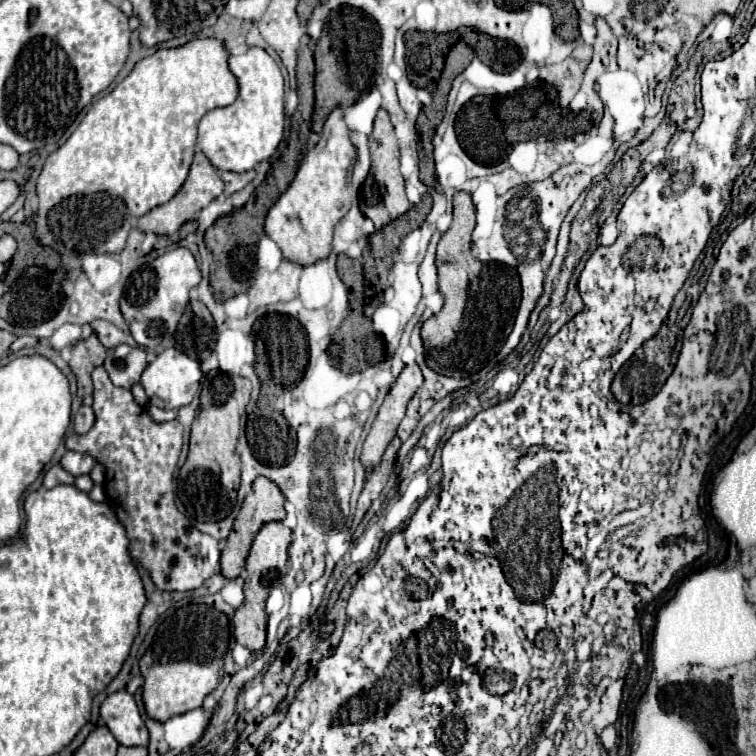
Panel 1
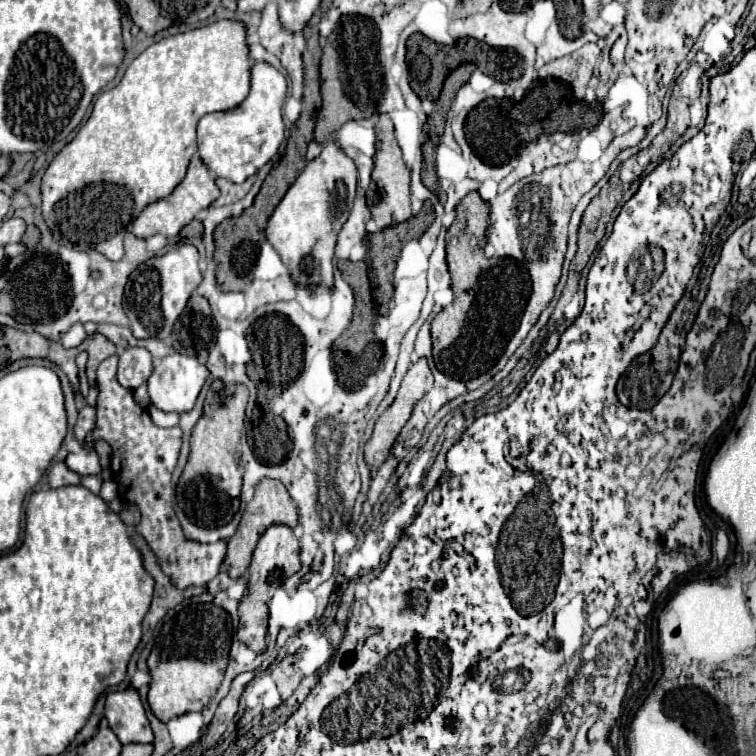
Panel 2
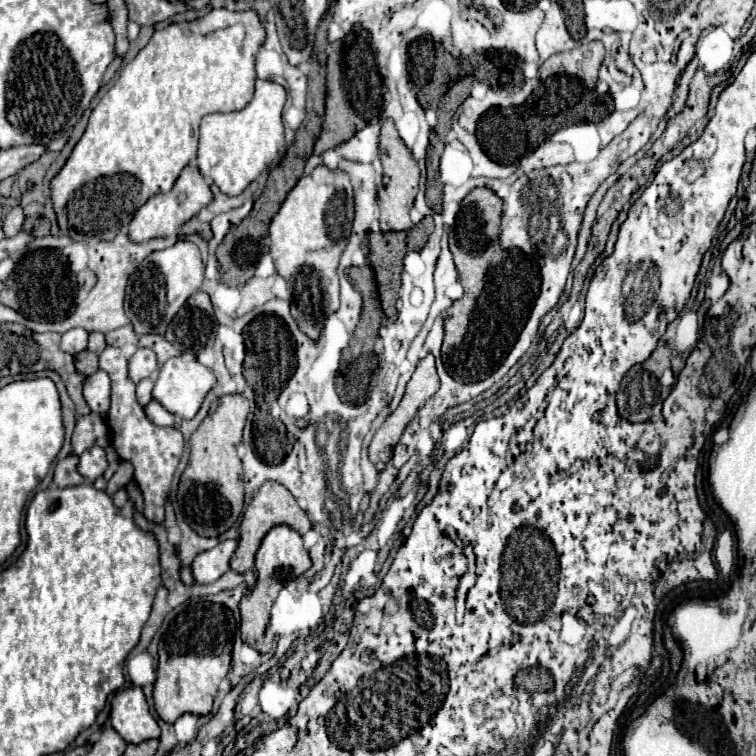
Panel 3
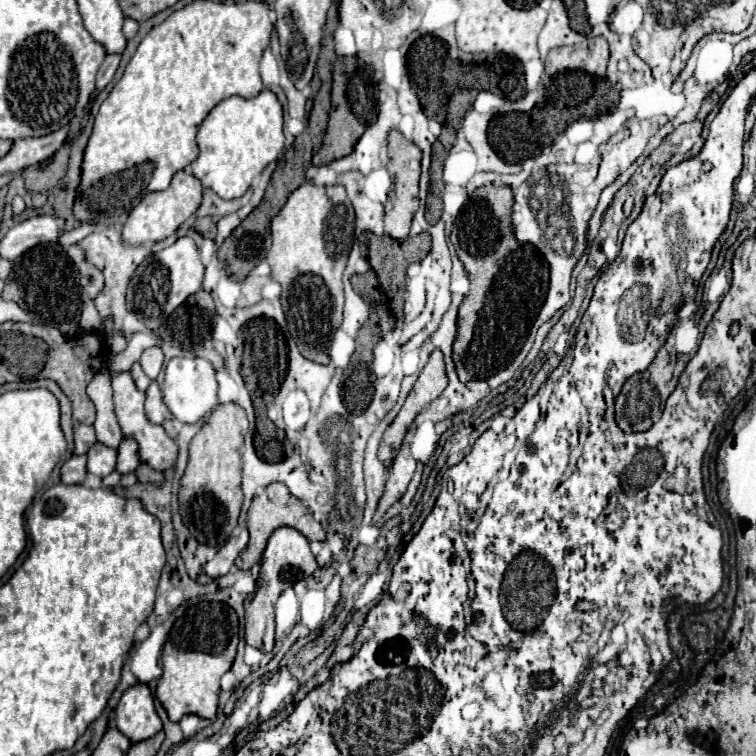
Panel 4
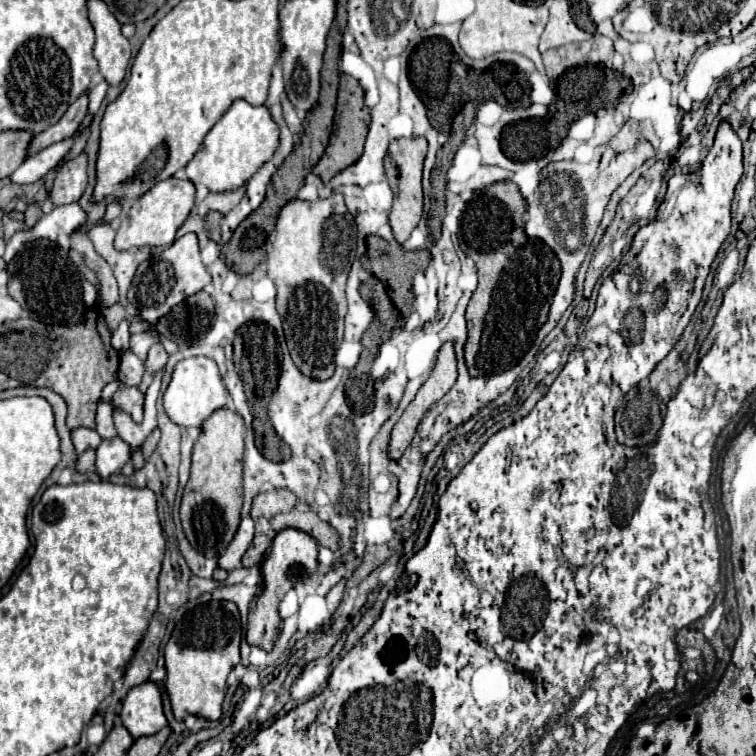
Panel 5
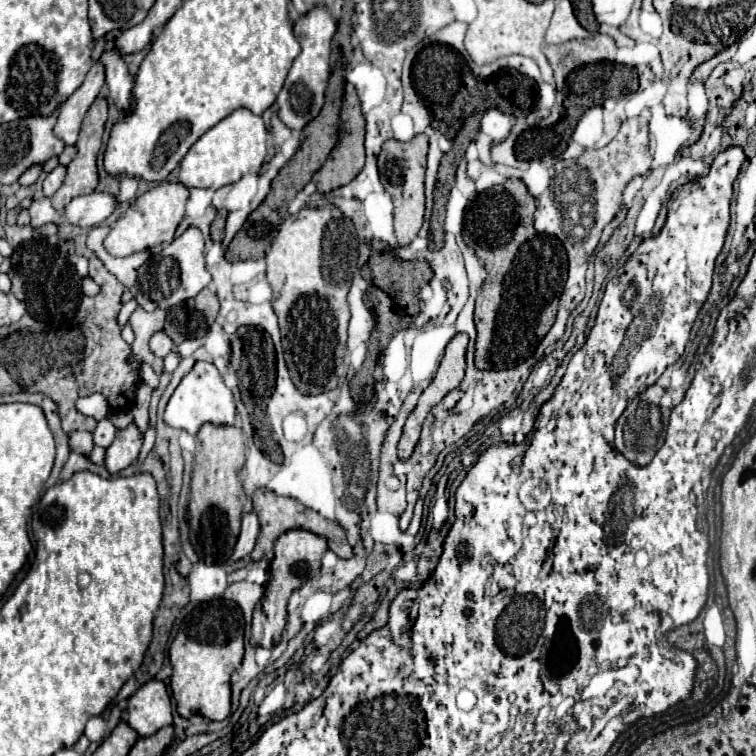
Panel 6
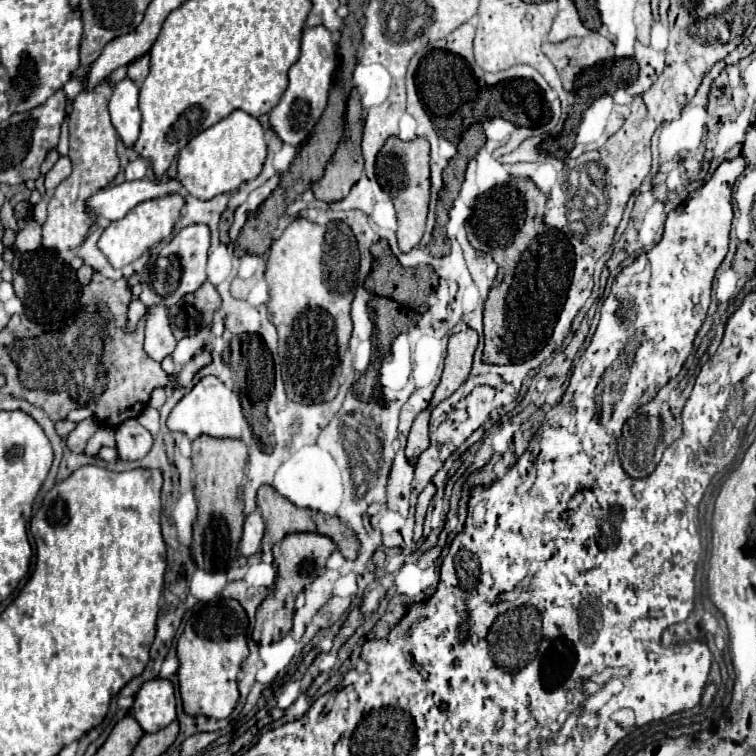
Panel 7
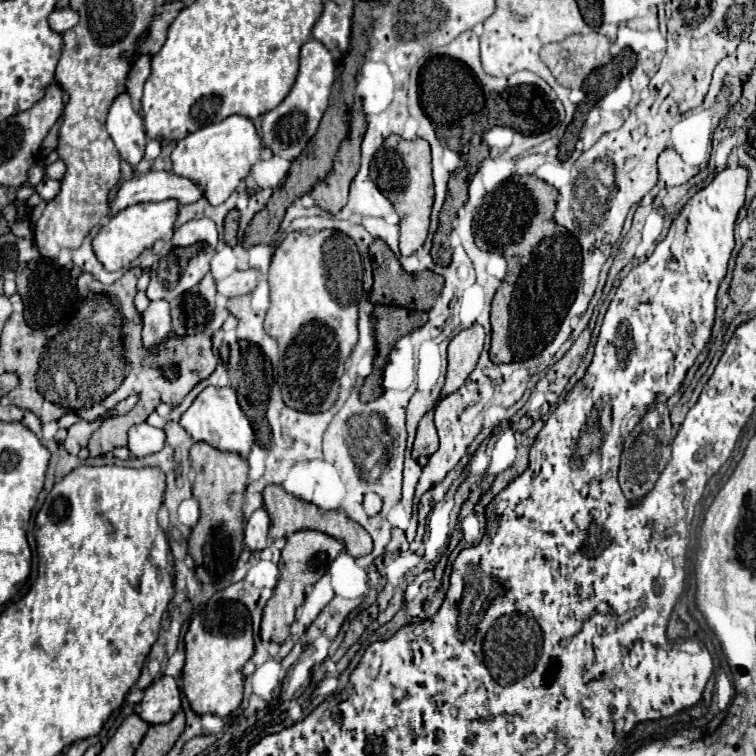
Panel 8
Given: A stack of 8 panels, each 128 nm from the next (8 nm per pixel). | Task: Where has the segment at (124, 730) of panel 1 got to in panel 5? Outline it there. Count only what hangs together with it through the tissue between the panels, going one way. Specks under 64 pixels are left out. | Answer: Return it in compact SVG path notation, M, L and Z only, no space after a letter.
M144 682L130 688L122 702L120 720L134 738L152 736L160 732L168 722L162 712L160 690L154 682Z

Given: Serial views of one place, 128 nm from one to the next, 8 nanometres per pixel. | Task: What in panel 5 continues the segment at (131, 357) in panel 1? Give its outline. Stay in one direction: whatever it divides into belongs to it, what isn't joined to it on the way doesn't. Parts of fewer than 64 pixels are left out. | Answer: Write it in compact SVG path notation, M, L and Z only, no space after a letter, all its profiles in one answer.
M154 344L148 350L148 358L144 362L144 378L138 386L142 392L146 392L146 388L150 386L150 382L154 378L154 374L158 374L166 366L166 360L168 360L168 352L162 348L162 344Z

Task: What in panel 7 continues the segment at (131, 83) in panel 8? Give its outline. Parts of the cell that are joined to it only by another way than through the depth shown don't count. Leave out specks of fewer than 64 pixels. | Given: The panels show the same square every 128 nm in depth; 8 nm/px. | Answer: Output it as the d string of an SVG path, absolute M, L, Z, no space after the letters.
M148 54L138 58L138 60L134 60L128 66L128 78L132 78L134 82L142 82L146 76L148 76Z

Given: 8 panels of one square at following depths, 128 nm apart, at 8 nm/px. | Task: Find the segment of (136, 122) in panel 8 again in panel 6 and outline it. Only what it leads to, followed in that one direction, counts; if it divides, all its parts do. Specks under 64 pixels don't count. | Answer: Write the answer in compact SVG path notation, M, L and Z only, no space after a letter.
M110 36L106 38L102 56L98 60L104 70L106 70L106 84L110 88L110 100L122 110L130 110L132 100L130 100L130 92L134 86L134 78L128 72L128 66L124 62L124 54L116 48L116 38Z

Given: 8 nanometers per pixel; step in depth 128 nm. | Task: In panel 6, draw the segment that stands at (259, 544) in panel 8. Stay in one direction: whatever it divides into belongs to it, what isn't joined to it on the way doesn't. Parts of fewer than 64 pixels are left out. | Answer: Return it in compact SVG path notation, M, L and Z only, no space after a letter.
M254 512L250 514L244 514L242 518L242 530L240 530L240 536L238 536L238 542L234 546L234 552L230 556L232 562L238 562L242 558L248 558L254 544L256 544L256 538L258 538L258 530L260 530L260 524L258 524L258 518Z

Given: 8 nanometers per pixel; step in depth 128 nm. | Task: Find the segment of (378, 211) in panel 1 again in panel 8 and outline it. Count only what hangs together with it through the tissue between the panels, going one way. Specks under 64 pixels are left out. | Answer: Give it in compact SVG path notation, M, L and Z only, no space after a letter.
M390 136L384 140L382 148L376 152L370 168L370 176L380 188L380 192L392 202L394 210L400 216L400 254L414 254L426 240L430 210L434 204L434 184L430 170L430 144L422 138L412 142L402 140L400 136Z

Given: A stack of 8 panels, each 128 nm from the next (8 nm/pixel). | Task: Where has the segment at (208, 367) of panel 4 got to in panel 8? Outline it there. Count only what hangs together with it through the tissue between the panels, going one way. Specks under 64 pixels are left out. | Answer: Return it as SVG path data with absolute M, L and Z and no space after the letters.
M208 386L204 388L192 402L192 406L182 414L180 418L180 426L192 436L194 442L208 442L210 446L218 448L218 450L230 450L230 452L238 452L240 456L248 456L250 446L254 442L254 432L252 426L246 418L246 414L240 410L240 404L236 400L236 392L226 386L226 388L216 388L216 386Z

